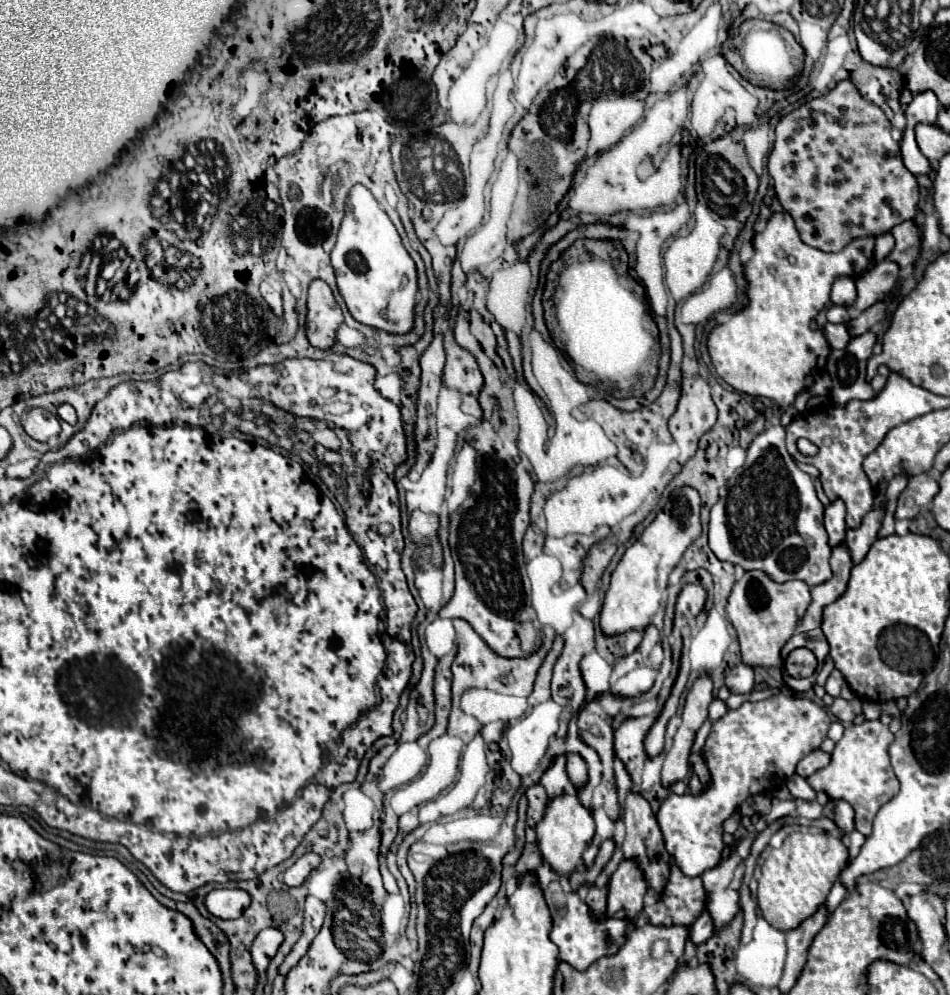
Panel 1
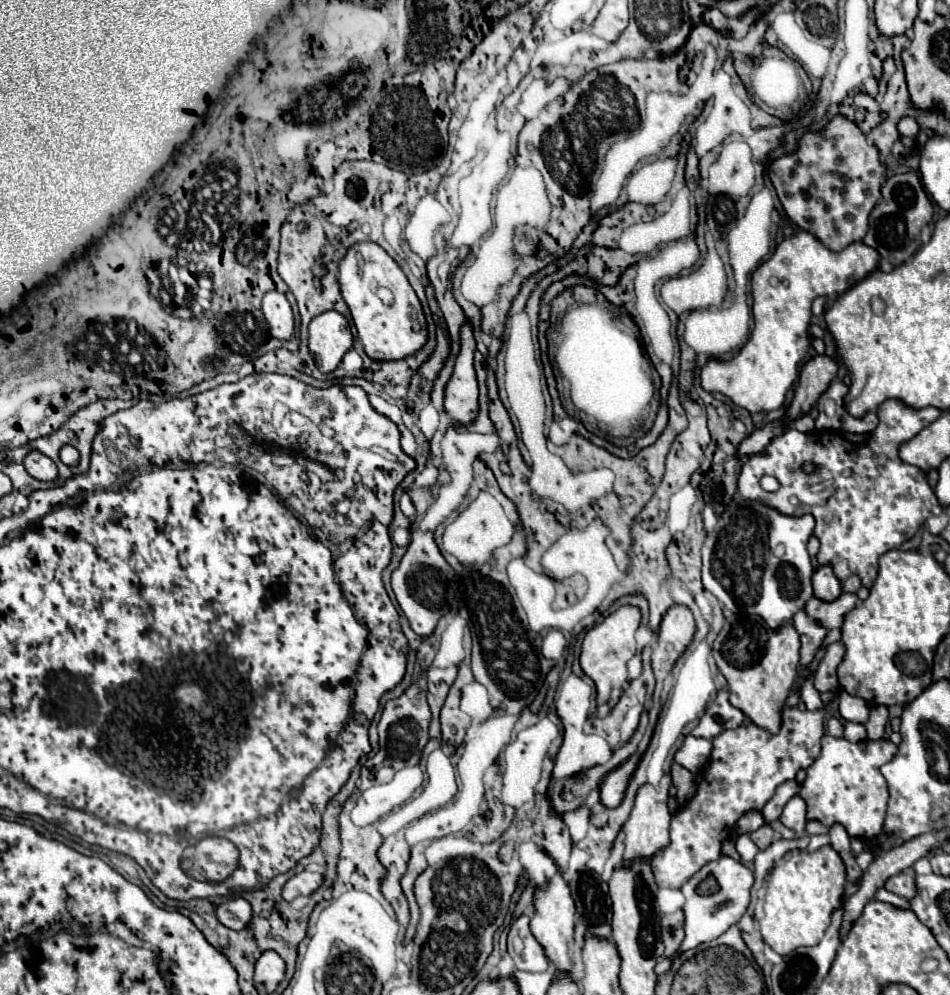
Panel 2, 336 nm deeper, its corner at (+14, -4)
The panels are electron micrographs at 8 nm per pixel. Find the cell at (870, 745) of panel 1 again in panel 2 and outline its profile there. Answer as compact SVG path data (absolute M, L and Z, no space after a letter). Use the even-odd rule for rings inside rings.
M829 734L821 740L821 756L807 768L807 778L799 796L807 804L807 820L819 820L827 828L833 824L845 826L849 836L873 842L883 830L887 810L887 780L881 774L881 766L897 754L897 746L891 740L861 740L849 742L845 738L833 738Z

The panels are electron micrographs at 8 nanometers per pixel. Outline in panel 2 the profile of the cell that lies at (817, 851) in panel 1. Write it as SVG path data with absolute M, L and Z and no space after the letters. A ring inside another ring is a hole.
M823 846L811 854L807 850L793 850L769 876L763 906L765 916L759 922L763 940L781 956L801 946L815 946L831 924L831 914L843 904L845 882L845 864L831 846Z

